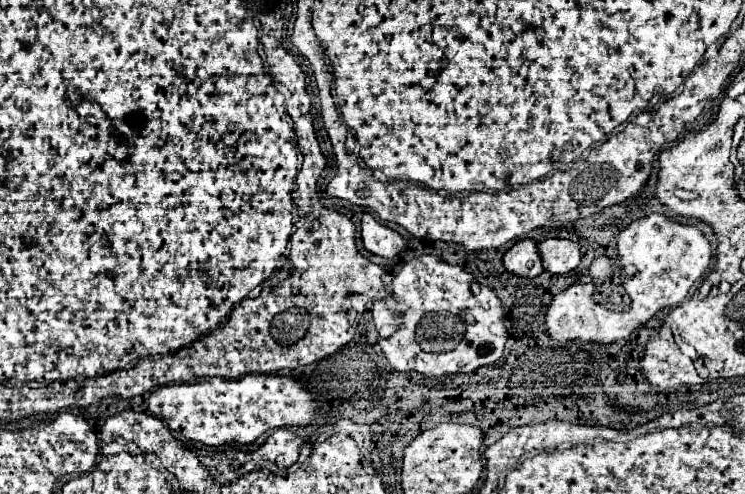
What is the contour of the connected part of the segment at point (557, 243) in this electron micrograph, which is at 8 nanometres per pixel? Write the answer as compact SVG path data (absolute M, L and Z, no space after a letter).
M545 239L537 245L543 269L551 275L567 275L581 261L579 245L567 239Z

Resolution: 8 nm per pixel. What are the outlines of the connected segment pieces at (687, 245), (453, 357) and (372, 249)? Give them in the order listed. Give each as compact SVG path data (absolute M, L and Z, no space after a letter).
M651 213L649 217L633 221L617 235L617 259L619 265L633 265L637 269L623 285L633 303L629 309L631 317L641 325L663 307L675 307L687 297L689 289L709 267L711 245L695 225L681 225L665 215Z
M421 255L403 265L393 279L393 291L387 299L373 303L373 321L379 331L379 347L395 371L417 371L427 377L471 373L483 365L495 363L505 347L505 309L489 287L471 287L469 273L459 265L447 265L433 255Z
M365 213L361 219L361 241L369 253L387 259L397 257L405 247L405 241L397 231L377 223L375 217L369 213Z

